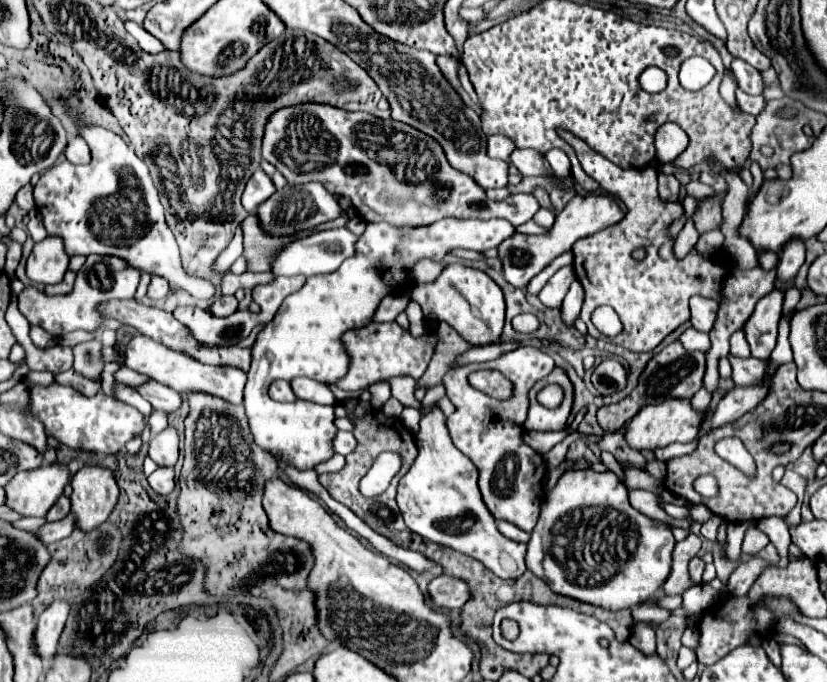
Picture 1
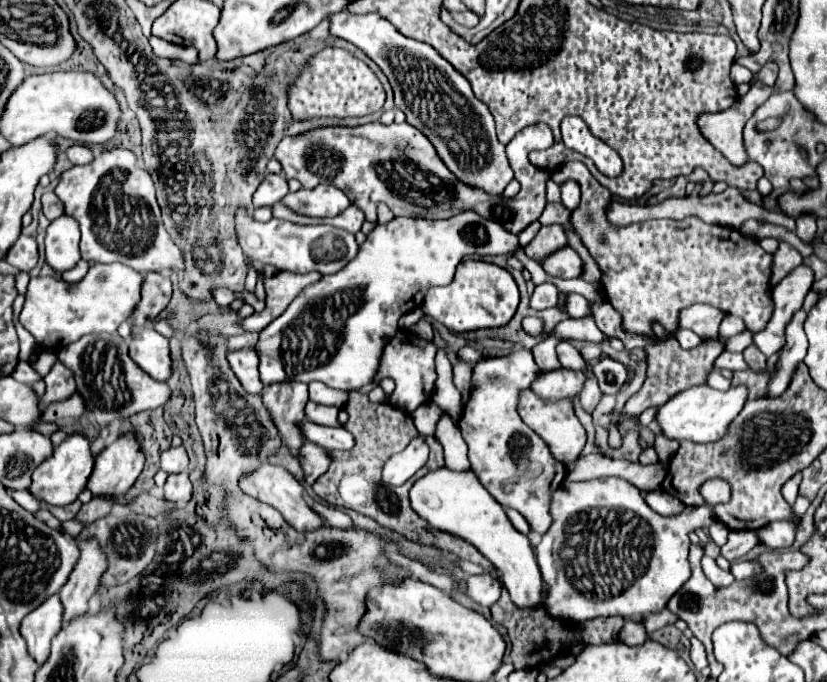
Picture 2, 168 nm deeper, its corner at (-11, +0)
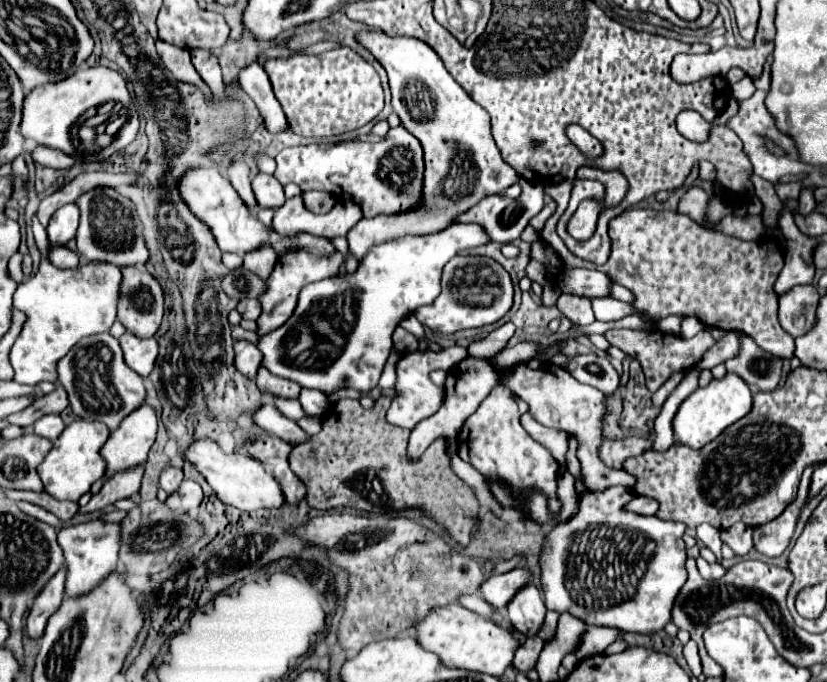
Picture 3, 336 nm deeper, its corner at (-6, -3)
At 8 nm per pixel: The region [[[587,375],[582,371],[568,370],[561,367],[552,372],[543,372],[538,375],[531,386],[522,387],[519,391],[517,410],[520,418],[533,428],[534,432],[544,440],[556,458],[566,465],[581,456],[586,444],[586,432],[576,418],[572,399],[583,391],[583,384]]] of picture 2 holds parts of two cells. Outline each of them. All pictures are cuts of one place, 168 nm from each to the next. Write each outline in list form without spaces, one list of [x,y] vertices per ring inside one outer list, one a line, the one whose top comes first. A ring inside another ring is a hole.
[[[561,367],[552,372],[540,373],[530,387],[535,395],[544,397],[544,401],[558,401],[567,397],[573,399],[583,391],[586,377],[582,371]]]
[[[524,386],[519,391],[517,410],[526,425],[533,428],[534,432],[548,445],[556,460],[566,465],[581,456],[587,435],[582,424],[576,418],[572,399],[567,397],[558,401],[544,401],[544,397],[535,395],[530,386]]]

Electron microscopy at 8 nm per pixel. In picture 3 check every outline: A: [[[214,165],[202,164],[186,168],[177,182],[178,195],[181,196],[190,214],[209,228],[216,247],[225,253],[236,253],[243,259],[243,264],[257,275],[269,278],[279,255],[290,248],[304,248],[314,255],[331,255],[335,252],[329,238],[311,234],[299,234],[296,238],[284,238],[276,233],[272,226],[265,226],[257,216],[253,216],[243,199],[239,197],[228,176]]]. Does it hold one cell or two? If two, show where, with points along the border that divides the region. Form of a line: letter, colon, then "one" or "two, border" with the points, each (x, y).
A: two, border (241, 256), (247, 251), (263, 244), (270, 244), (277, 256)

